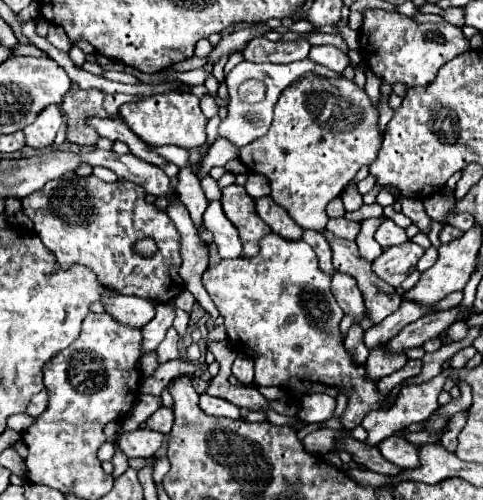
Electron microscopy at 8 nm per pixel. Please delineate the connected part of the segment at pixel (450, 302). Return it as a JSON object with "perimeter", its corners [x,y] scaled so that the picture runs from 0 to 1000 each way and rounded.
{"perimeter":[[[936,584],[932,592],[923,592],[923,600],[915,600],[915,608],[899,608],[903,620],[932,620],[940,612],[948,612],[957,604],[957,584]]]}

